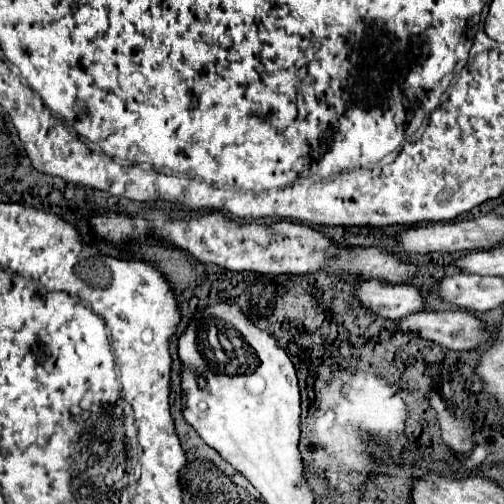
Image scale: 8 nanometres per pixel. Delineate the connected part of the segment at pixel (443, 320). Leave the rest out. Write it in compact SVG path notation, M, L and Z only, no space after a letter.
M427 310L415 312L415 316L405 316L405 318L397 320L397 330L405 332L405 334L413 332L413 334L421 336L423 340L435 342L449 350L471 350L487 340L481 320L469 312L463 312L463 310L457 310L457 312L427 312Z

